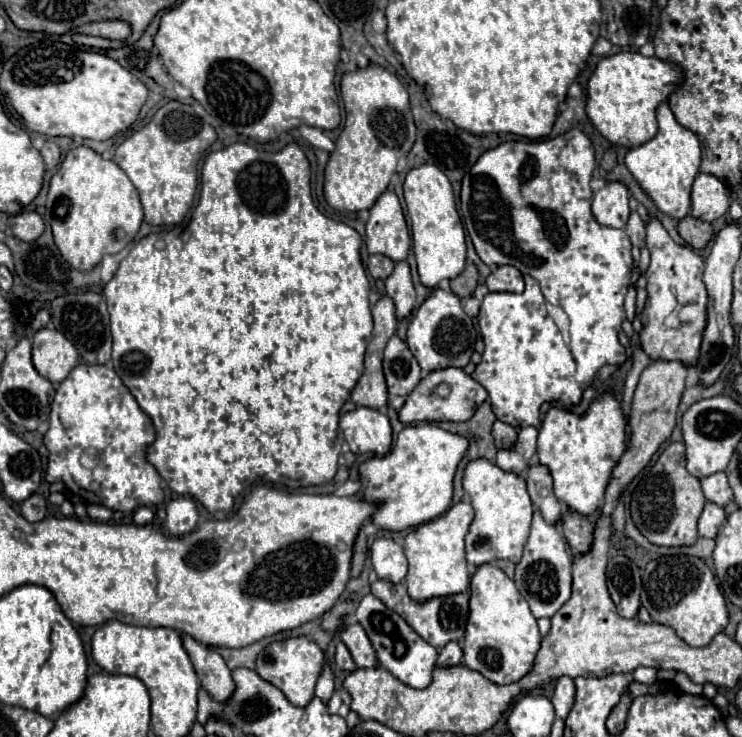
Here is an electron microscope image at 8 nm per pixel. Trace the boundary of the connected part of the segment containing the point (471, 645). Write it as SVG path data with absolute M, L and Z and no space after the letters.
M480 564L470 576L470 614L460 642L464 664L496 684L512 684L532 668L540 640L536 618L514 582L494 564Z

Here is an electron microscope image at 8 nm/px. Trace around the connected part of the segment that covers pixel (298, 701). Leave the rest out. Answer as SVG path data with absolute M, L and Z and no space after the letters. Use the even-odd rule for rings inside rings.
M296 636L270 642L256 658L256 674L274 684L276 688L280 688L280 692L284 692L290 704L306 706L314 696L314 684L320 676L322 664L324 664L324 652L320 650L320 646L308 640L306 636Z

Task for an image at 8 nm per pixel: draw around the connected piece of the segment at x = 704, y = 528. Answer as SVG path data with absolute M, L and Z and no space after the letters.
M706 502L704 510L702 510L702 516L698 520L698 534L704 536L704 538L716 538L724 520L726 520L724 508L720 508L718 504Z

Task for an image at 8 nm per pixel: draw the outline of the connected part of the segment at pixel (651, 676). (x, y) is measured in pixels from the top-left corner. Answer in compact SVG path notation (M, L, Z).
M640 666L640 668L636 668L632 674L634 674L634 680L636 680L636 682L642 682L642 684L654 684L654 682L656 682L656 670L654 670L654 668Z

